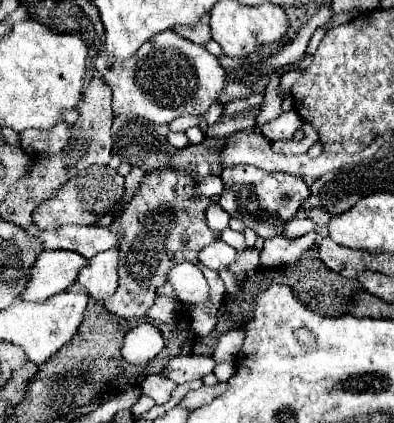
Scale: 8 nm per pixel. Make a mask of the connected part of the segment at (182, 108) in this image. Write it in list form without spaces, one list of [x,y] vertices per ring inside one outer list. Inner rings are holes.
[[[160,32],[142,44],[130,60],[114,60],[104,50],[98,52],[94,68],[112,86],[112,108],[116,116],[142,116],[154,124],[170,124],[184,114],[204,114],[226,86],[224,68],[218,58],[178,34]]]

